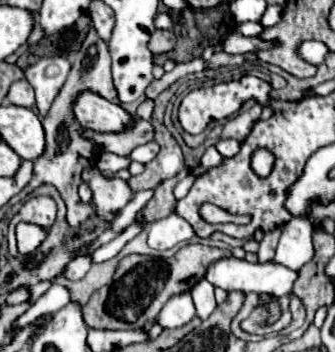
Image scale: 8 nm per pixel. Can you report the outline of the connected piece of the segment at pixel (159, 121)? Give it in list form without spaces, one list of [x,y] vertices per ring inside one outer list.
[[[173,89],[161,93],[155,99],[155,111],[151,115],[151,125],[155,129],[155,139],[153,141],[161,147],[161,151],[159,151],[159,155],[151,163],[145,165],[145,171],[141,175],[129,179],[129,185],[131,185],[133,191],[153,189],[161,181],[165,181],[169,177],[175,177],[183,169],[181,147],[177,145],[177,141],[171,137],[171,133],[163,125],[163,111],[165,111],[165,105],[169,101],[165,97],[171,97],[171,95],[173,95]]]

